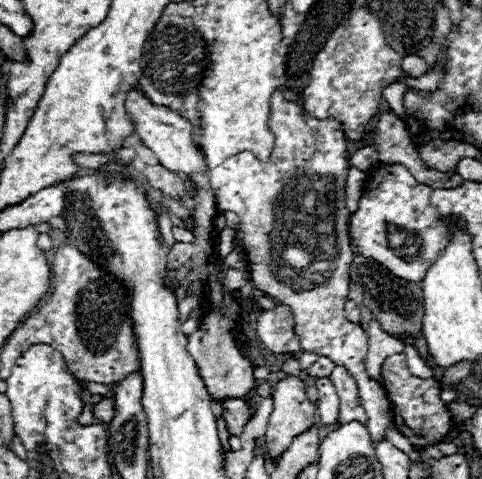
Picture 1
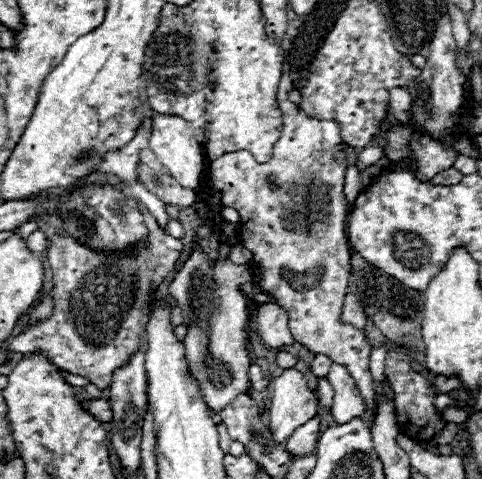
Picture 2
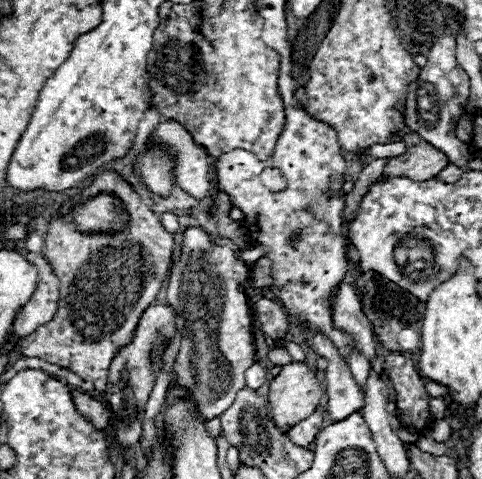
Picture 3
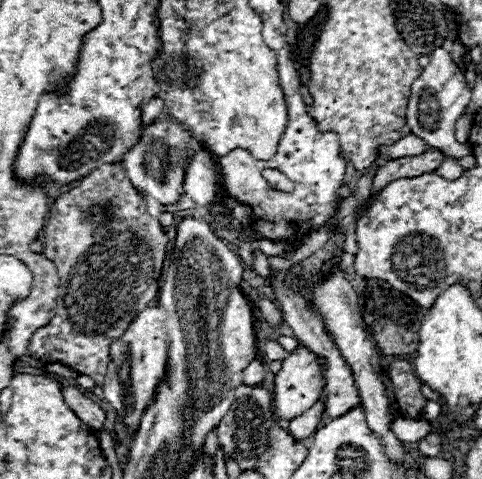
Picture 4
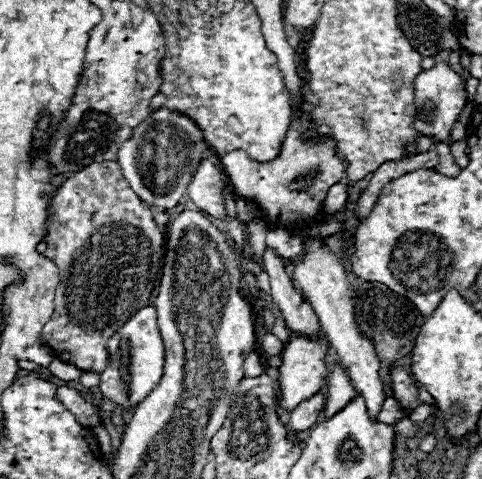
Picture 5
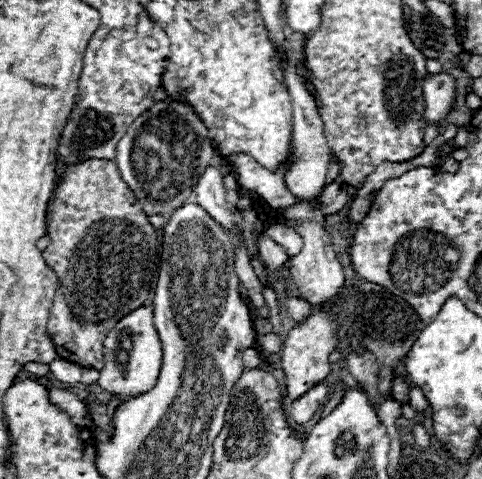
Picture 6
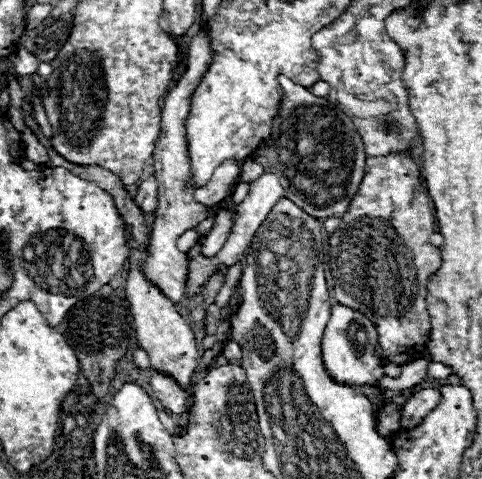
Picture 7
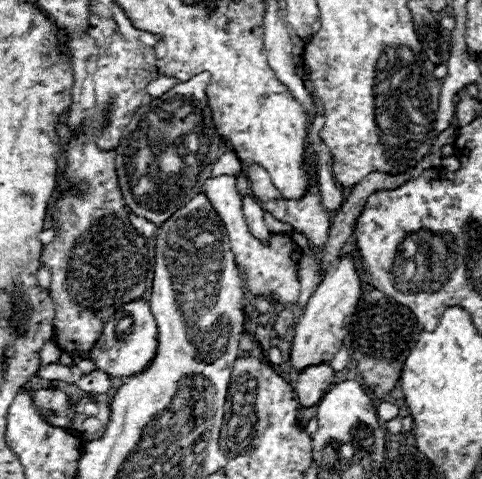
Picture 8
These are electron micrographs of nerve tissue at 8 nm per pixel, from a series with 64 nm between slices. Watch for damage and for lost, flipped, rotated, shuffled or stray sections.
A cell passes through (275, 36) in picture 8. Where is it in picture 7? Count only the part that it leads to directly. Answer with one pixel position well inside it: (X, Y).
(166, 268)

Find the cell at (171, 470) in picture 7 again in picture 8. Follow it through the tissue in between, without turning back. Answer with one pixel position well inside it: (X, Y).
(348, 452)

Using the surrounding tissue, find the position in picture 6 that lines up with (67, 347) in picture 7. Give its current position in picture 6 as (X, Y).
(414, 347)

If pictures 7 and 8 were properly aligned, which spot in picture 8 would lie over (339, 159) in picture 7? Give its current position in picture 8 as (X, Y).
(142, 159)

